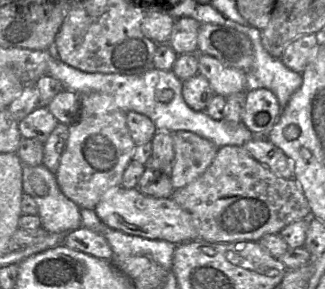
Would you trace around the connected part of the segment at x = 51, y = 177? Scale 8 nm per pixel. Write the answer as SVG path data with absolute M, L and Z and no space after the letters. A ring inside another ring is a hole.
M44 164L24 165L22 183L24 193L31 196L38 204L41 227L46 231L67 234L82 226L81 208L63 194L57 183L56 174ZM34 175L41 176L47 184L49 192L46 196L39 196L33 190L30 179Z

